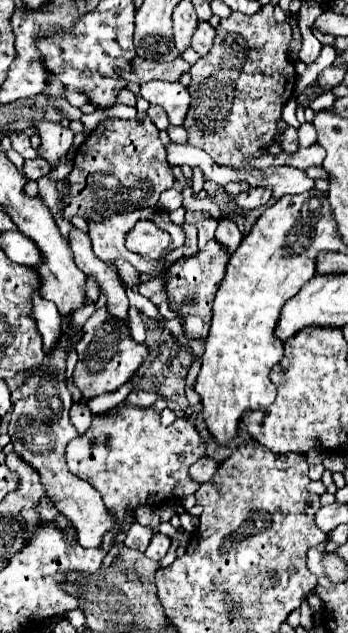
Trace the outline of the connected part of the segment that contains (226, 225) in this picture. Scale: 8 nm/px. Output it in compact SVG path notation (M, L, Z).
M221 217L221 219L219 219L219 227L217 227L217 231L215 231L215 239L217 239L219 243L223 243L225 249L229 247L231 253L233 253L233 251L239 247L243 235L241 235L241 231L237 229L237 225L235 225L229 217Z

